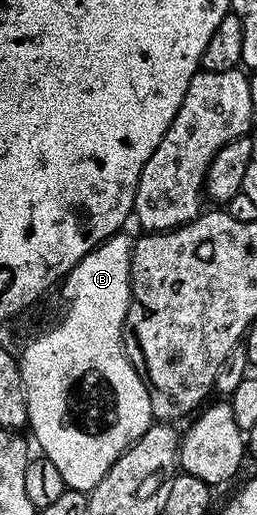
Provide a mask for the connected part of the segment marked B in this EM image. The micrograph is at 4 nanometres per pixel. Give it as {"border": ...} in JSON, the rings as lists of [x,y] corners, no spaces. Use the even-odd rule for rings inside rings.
{"border":[[[118,232],[87,252],[87,256],[83,256],[83,260],[79,260],[79,264],[60,283],[65,311],[57,326],[39,335],[34,342],[27,343],[25,351],[19,354],[29,417],[27,426],[33,429],[32,441],[37,441],[43,457],[59,468],[70,490],[88,492],[95,489],[99,480],[107,476],[111,464],[115,464],[127,447],[135,444],[135,440],[139,440],[139,436],[143,436],[143,432],[147,432],[147,428],[155,422],[151,396],[139,372],[125,355],[125,342],[121,338],[131,298],[129,269],[133,244],[132,237]]]}

